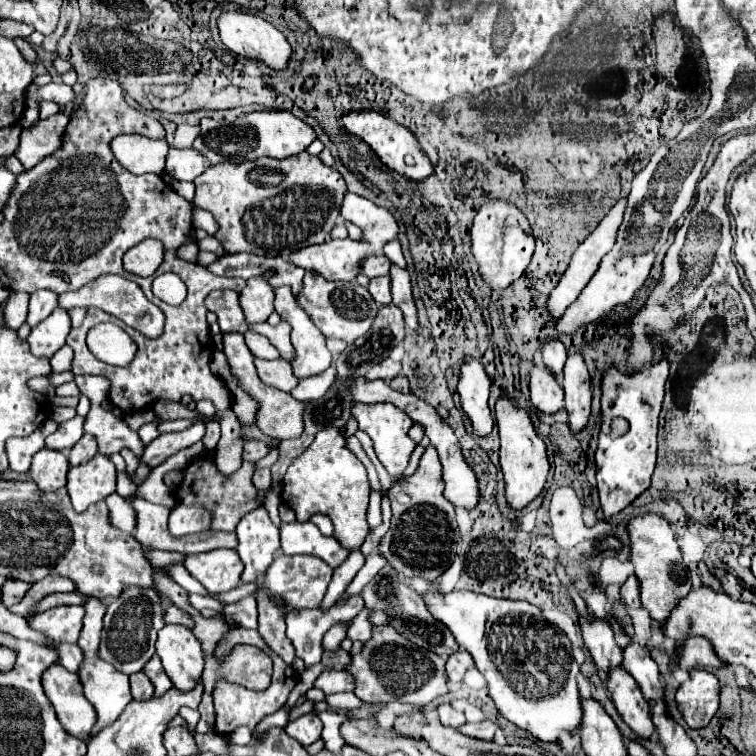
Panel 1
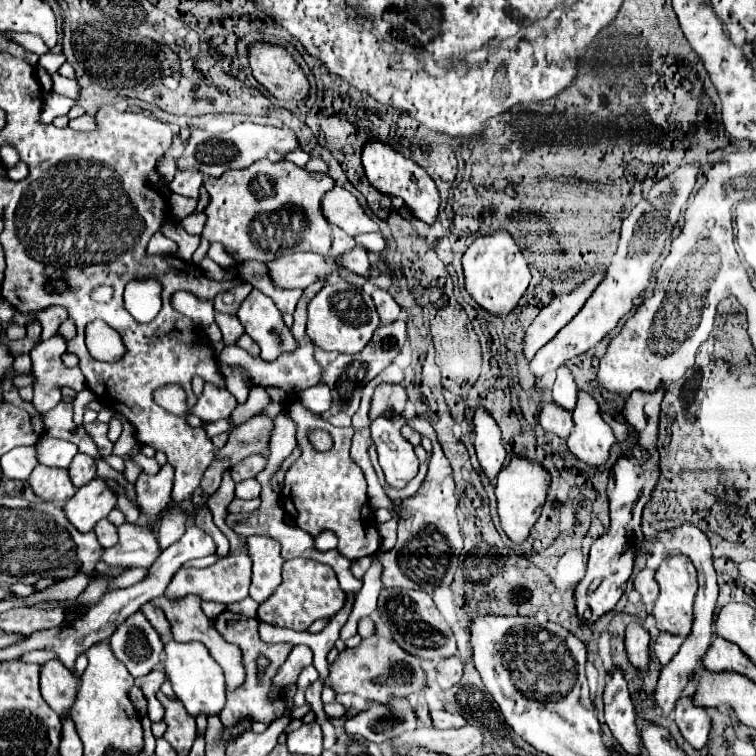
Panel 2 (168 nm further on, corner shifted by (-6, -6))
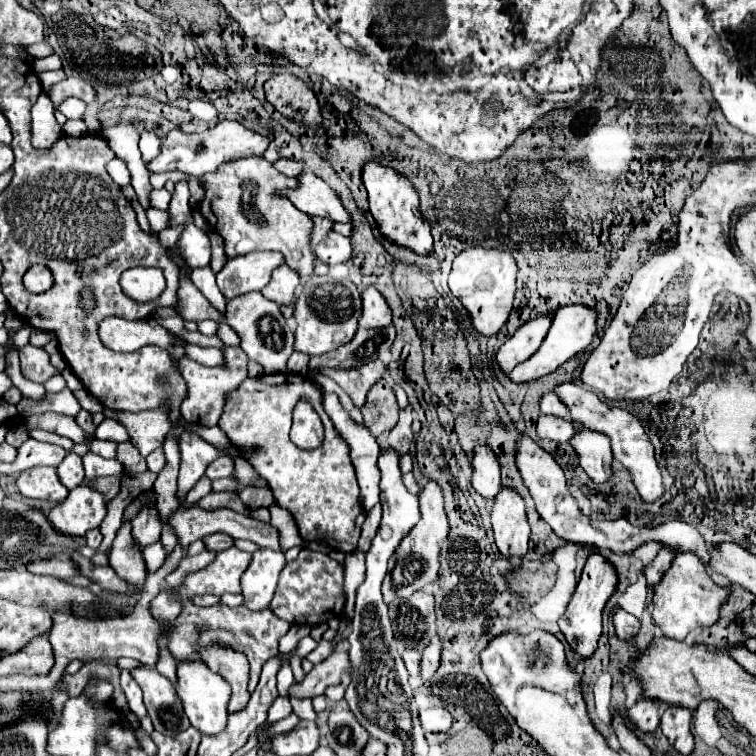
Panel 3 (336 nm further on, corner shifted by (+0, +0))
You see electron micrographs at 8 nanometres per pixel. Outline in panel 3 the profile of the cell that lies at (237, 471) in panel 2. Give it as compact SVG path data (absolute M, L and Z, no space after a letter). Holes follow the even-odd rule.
M221 456L215 462L211 462L205 470L205 476L209 480L217 480L217 478L227 478L233 474L233 460L229 456Z

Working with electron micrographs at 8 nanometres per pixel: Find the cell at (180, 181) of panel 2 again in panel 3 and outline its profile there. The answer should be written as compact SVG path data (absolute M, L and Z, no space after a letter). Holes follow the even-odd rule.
M179 182L179 184L175 186L175 192L173 192L173 198L171 198L171 204L169 204L167 214L169 214L169 228L185 226L187 220L191 218L187 182Z

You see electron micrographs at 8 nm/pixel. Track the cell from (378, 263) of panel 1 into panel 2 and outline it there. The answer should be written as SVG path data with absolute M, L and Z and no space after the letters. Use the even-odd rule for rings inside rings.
M355 246L349 254L339 256L339 266L347 268L359 276L369 276L369 270L371 270L371 266L367 262L367 252L361 246Z

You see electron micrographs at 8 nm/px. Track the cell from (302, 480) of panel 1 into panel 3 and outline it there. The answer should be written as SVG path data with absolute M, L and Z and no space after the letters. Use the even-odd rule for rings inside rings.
M293 372L263 374L257 378L247 376L237 390L231 390L225 396L225 406L223 406L223 414L219 420L219 428L229 436L233 446L237 446L241 450L241 456L259 472L259 476L265 478L271 488L275 488L277 504L293 514L299 534L305 542L321 542L337 552L355 552L357 540L361 534L361 526L365 522L365 508L363 508L363 502L359 496L359 484L357 484L355 470L353 470L353 464L349 458L349 448L337 434L331 418L325 414L323 392L317 388L317 384L313 384L313 380L309 380L307 376L301 376L301 374L293 374ZM301 396L313 404L315 412L323 420L325 438L323 438L321 446L315 450L301 450L289 438L291 412Z

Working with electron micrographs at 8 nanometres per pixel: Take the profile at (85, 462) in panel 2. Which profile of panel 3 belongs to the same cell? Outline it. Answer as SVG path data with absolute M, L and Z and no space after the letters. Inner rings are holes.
M67 454L65 460L57 466L57 474L59 474L59 480L61 480L69 490L73 490L75 486L79 486L79 484L85 480L83 466L81 466L81 456L77 456L77 454Z

